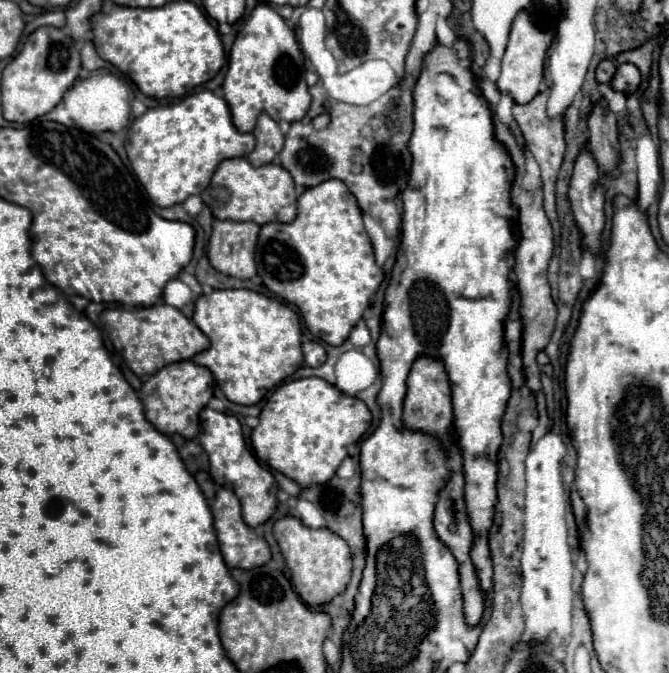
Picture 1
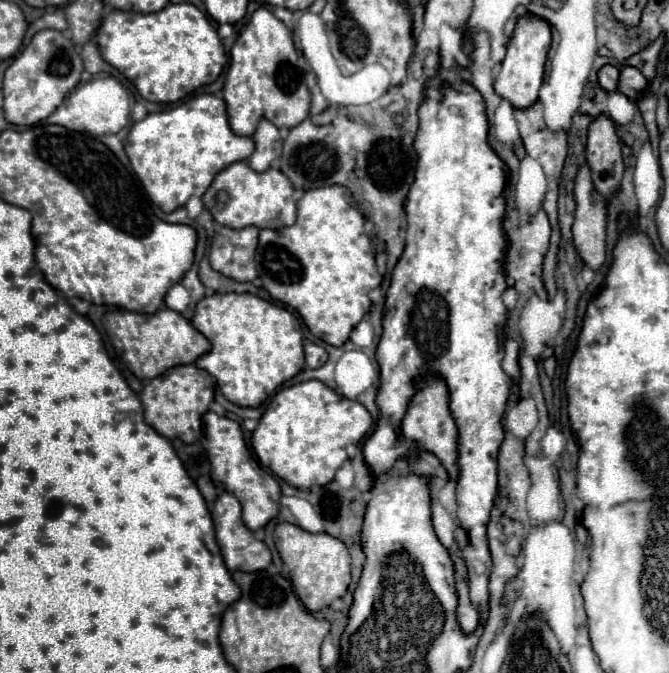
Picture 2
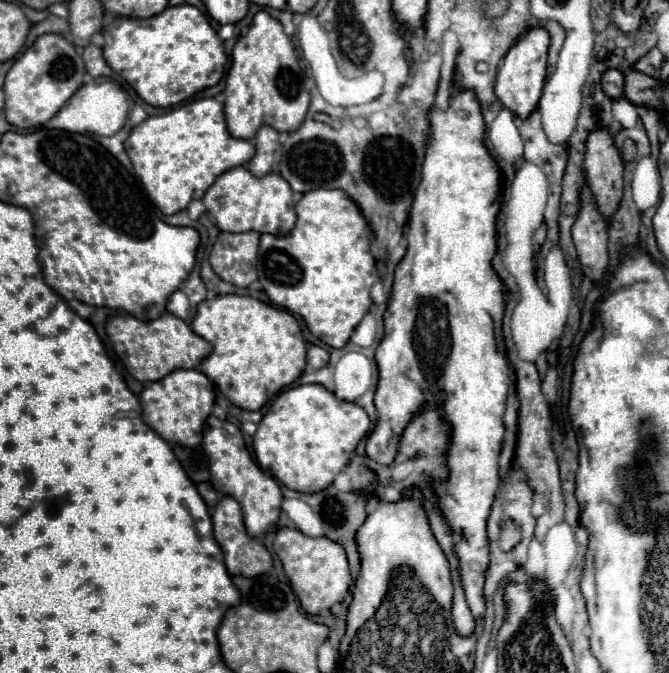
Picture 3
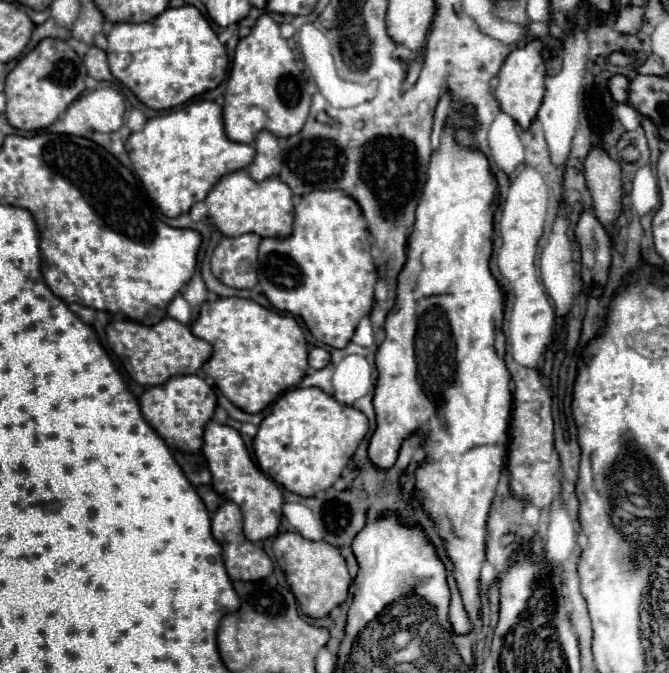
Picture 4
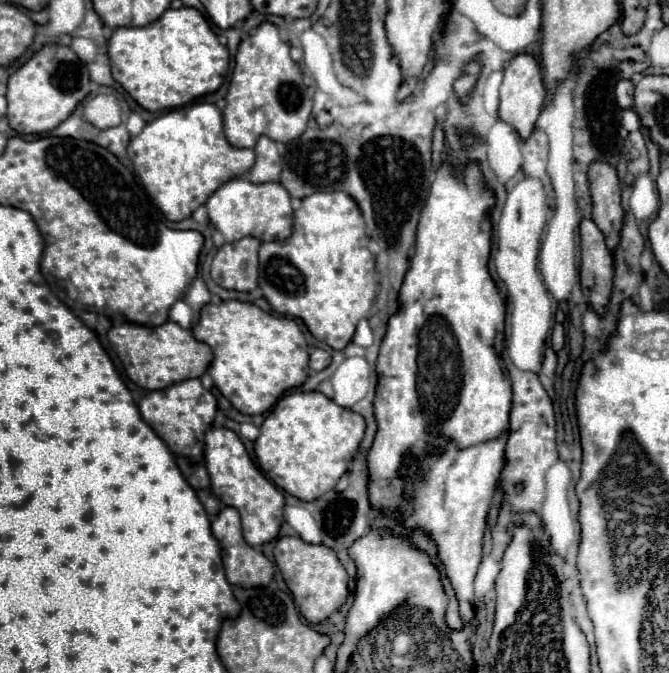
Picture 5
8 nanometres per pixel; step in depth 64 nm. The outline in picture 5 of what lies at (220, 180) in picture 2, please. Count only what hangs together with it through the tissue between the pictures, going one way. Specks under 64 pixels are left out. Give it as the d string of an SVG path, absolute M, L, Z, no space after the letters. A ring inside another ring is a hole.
M236 176L224 182L208 200L206 200L208 216L214 228L218 228L226 242L236 242L244 236L254 236L260 242L286 240L292 234L292 204L288 190L280 182L268 184L252 184L244 176Z

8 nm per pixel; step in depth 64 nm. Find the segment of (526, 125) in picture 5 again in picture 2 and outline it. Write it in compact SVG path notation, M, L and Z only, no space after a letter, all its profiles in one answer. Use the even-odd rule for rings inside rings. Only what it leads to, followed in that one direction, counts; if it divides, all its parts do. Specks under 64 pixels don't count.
M524 14L516 20L514 34L510 38L506 56L502 60L502 70L494 82L494 90L512 102L514 108L528 108L538 100L538 90L544 80L544 64L546 64L546 54L550 48L552 32L550 32L550 22L534 16L534 14Z

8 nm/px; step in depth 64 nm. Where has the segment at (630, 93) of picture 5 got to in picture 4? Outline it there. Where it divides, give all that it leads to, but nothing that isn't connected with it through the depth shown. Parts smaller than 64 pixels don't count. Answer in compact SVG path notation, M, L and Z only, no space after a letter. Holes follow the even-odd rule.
M622 74L612 76L612 80L608 82L608 90L616 102L624 104L628 100L628 78Z

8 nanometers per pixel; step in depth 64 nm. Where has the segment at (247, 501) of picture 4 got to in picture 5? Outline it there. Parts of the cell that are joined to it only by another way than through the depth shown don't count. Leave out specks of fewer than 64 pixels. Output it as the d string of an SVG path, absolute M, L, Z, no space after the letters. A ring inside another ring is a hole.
M212 426L206 432L204 444L206 444L204 458L206 458L206 468L212 480L212 492L226 506L238 508L240 518L242 518L242 528L244 528L244 540L250 546L262 546L264 542L274 540L284 522L282 520L282 510L284 510L282 492L254 466L242 440L238 438L234 430ZM278 508L280 508L280 520L278 520Z

